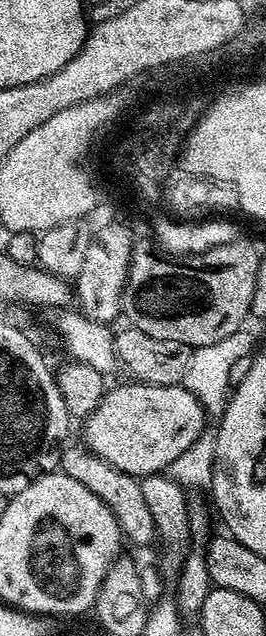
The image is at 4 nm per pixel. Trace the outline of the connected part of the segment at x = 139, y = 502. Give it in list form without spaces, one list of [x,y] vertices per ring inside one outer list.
[[[79,443],[68,444],[59,454],[59,469],[69,475],[69,479],[77,479],[77,483],[89,487],[89,491],[93,491],[93,495],[97,495],[97,499],[101,499],[109,507],[109,511],[113,511],[124,538],[130,544],[132,541],[135,545],[147,545],[151,540],[156,540],[155,524],[153,517],[149,515],[149,507],[145,507],[145,499],[139,486],[140,478],[131,477],[125,471],[117,471],[109,463],[105,463],[105,459]]]

